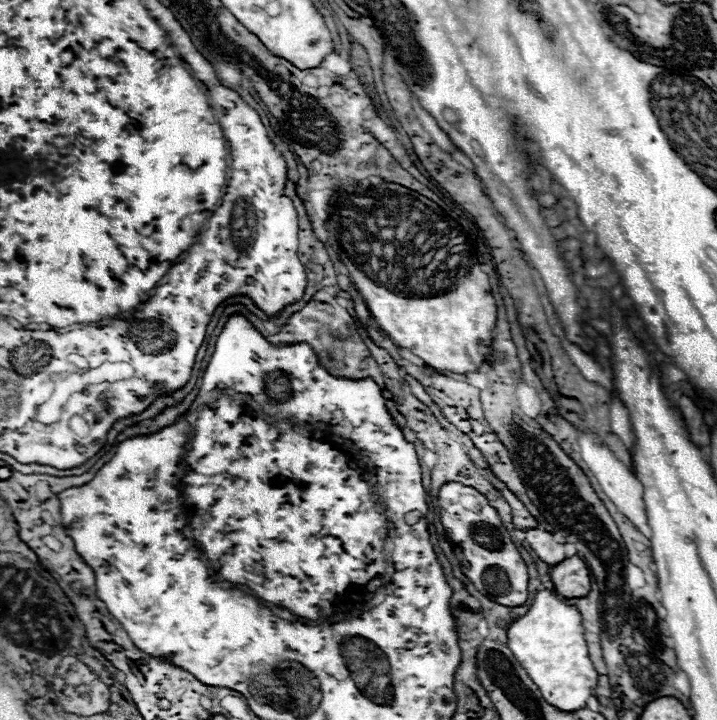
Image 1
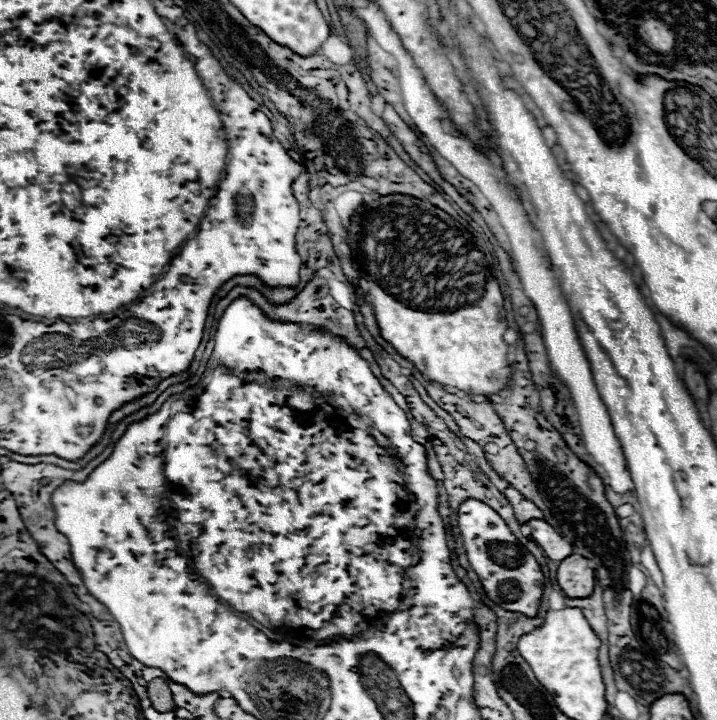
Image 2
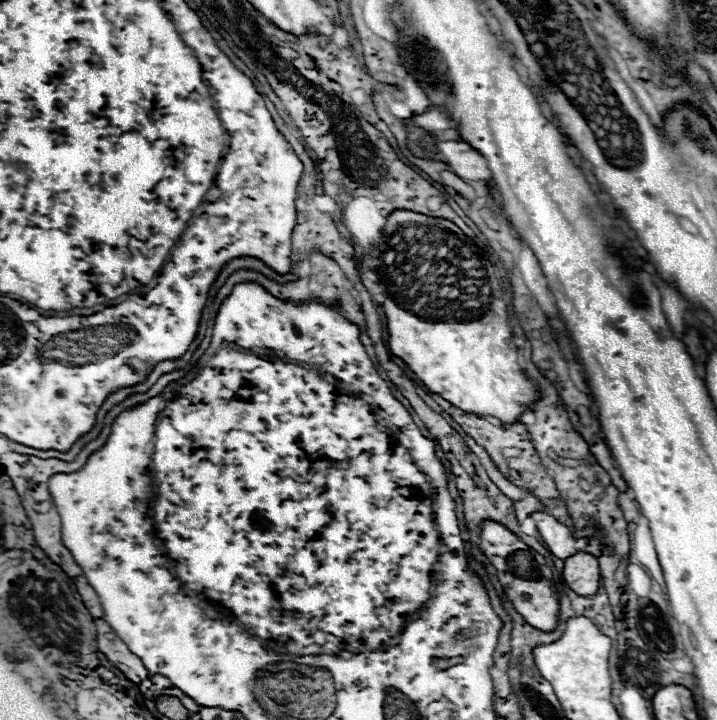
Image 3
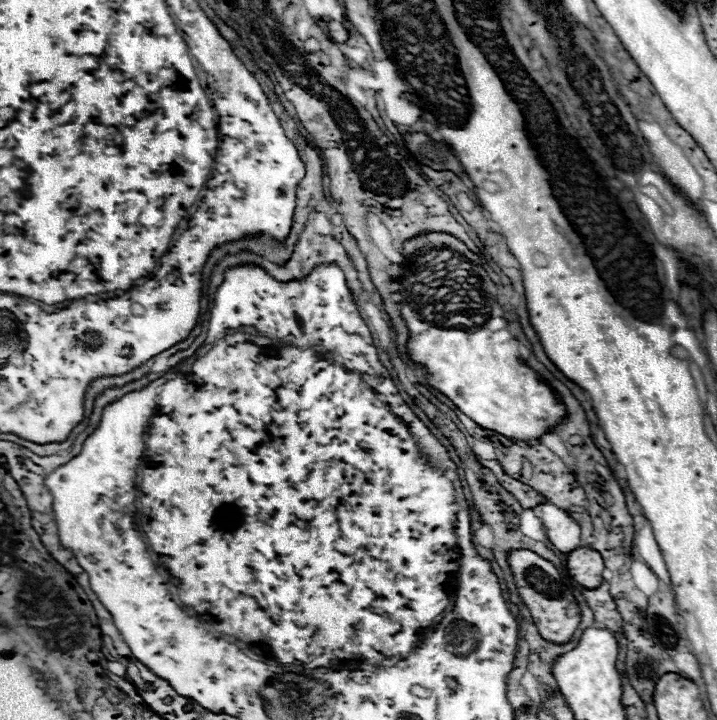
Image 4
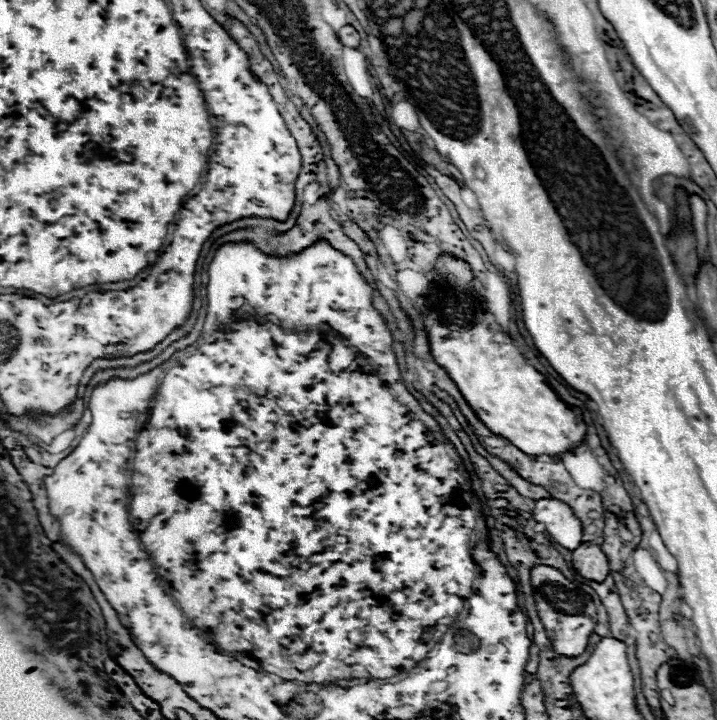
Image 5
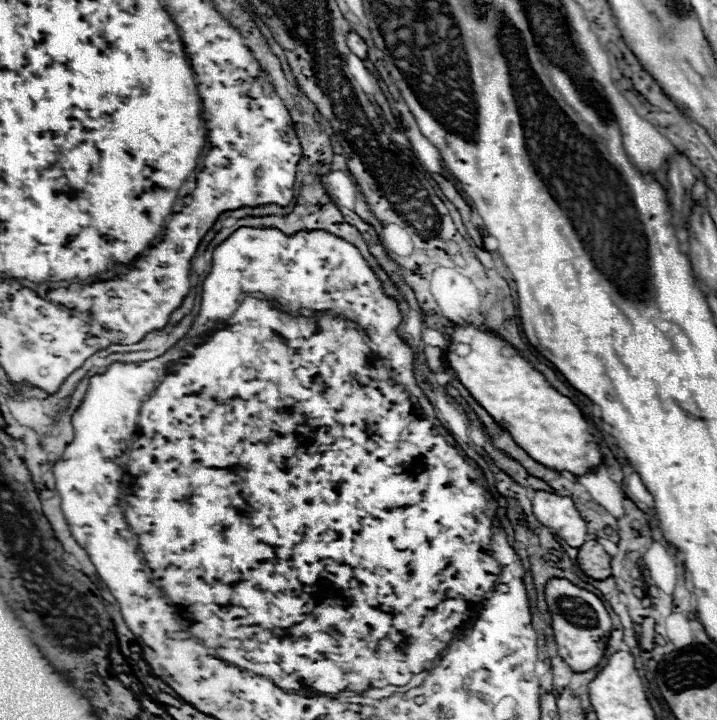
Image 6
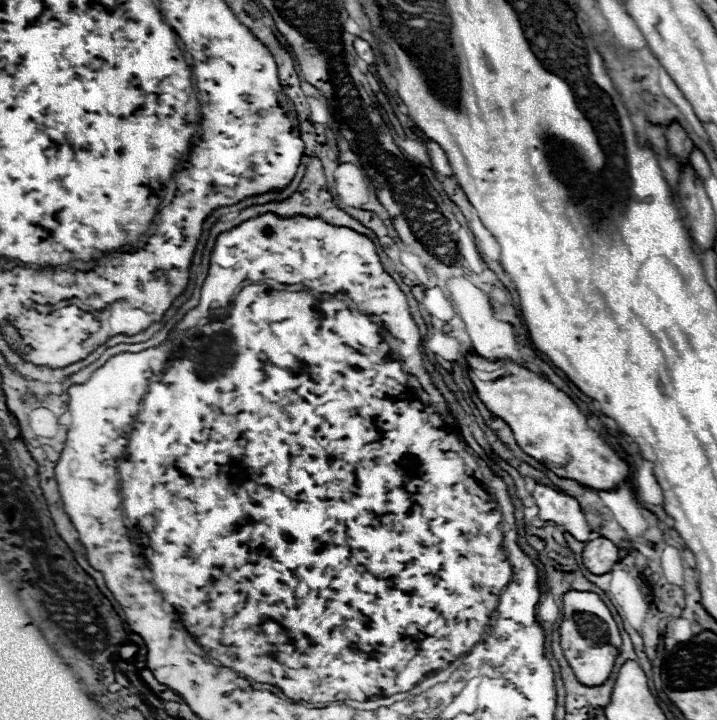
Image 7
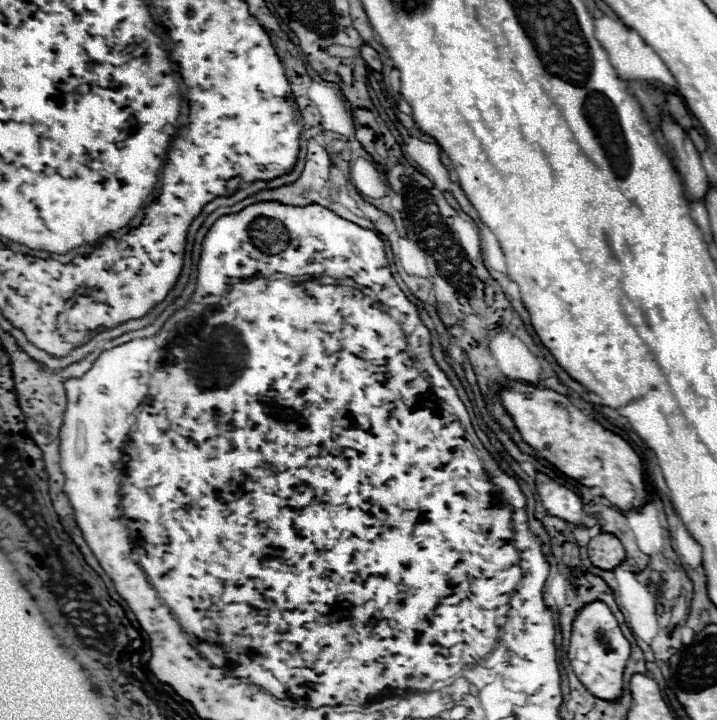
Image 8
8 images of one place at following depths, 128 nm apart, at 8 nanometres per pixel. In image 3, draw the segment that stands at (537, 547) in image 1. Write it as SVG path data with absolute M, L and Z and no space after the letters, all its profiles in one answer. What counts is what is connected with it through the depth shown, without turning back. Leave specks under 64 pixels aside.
M534 512L532 514L534 522L536 522L536 528L544 540L544 544L548 546L548 550L556 556L556 558L562 558L566 560L568 556L576 554L574 550L574 538L572 534L568 532L568 528L560 522L556 522L550 514L546 512Z

